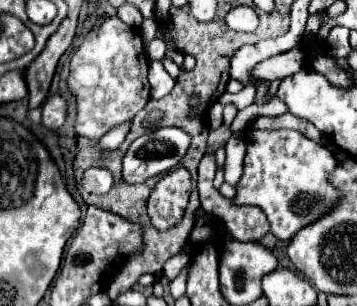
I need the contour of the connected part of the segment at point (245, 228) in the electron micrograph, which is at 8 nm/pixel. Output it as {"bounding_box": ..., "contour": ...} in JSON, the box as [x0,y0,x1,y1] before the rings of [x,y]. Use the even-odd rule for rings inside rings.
{"bounding_box":[199,154,271,242],"contour":[[[205,154],[199,164],[199,196],[201,208],[215,220],[223,222],[231,236],[239,242],[259,242],[271,228],[267,216],[257,206],[235,206],[213,188],[215,156]]]}

